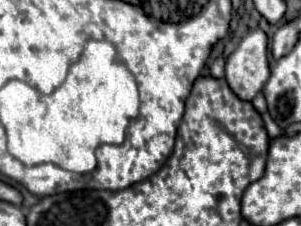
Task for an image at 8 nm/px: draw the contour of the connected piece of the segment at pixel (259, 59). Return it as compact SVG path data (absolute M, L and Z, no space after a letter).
M253 28L227 58L225 80L239 98L253 100L253 96L263 90L267 78L267 34L261 28Z

